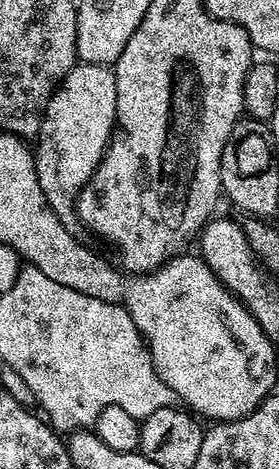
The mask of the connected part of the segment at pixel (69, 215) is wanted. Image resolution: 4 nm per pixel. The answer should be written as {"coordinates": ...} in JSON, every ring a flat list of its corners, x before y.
{"coordinates":[[75,64,62,77,49,99,36,136,38,145,34,147,34,168,37,169,37,180,47,206,52,208,68,232,81,232,77,213,78,194,89,183,109,146,117,115,115,75,105,64]]}

